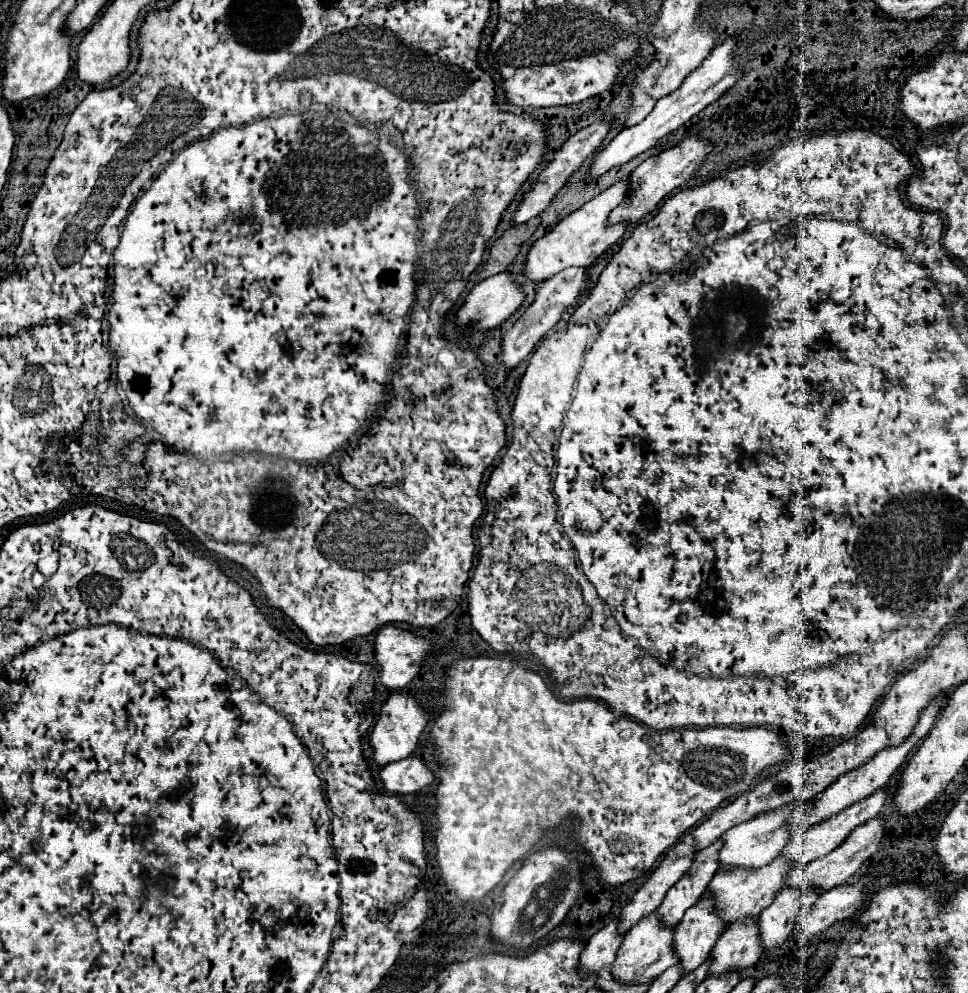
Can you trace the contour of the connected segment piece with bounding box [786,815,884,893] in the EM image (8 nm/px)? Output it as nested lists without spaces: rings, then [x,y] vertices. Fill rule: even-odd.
[[[878,815],[878,817],[872,817],[870,821],[866,821],[864,825],[858,825],[848,837],[846,841],[842,841],[832,853],[824,855],[824,857],[818,857],[816,861],[808,863],[806,867],[802,869],[794,869],[786,881],[786,885],[794,885],[794,887],[810,887],[810,885],[818,885],[820,891],[828,891],[836,885],[842,885],[848,881],[850,875],[856,873],[856,869],[878,849],[880,841],[884,837],[884,815]]]

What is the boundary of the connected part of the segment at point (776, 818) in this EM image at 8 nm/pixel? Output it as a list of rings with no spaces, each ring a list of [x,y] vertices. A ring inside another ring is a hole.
[[[780,807],[780,809],[772,809],[772,813],[762,813],[760,817],[754,817],[752,821],[746,821],[744,825],[736,825],[732,829],[728,829],[722,839],[724,839],[724,847],[720,849],[720,865],[728,867],[728,865],[742,865],[742,867],[762,867],[766,863],[770,863],[780,849],[784,849],[784,845],[788,845],[788,841],[792,841],[792,833],[784,833],[784,829],[780,829],[780,821],[784,821],[784,809],[788,807]]]

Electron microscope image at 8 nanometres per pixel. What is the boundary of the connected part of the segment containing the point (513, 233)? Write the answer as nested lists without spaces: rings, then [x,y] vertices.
[[[540,217],[530,219],[524,225],[514,225],[500,239],[496,239],[490,247],[490,257],[480,273],[480,279],[486,279],[490,275],[496,275],[502,269],[506,269],[520,253],[522,243],[526,243],[538,227],[540,227]]]

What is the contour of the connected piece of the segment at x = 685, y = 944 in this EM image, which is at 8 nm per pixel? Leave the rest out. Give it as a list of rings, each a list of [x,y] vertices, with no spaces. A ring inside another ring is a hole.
[[[704,895],[692,909],[688,909],[688,913],[684,913],[680,925],[676,925],[676,935],[674,935],[676,953],[680,957],[684,973],[694,971],[708,959],[708,949],[716,945],[716,937],[720,937],[720,933],[724,933],[726,927],[728,925],[720,925],[720,917],[716,917],[716,909],[712,909],[712,899],[708,897],[708,901],[704,901]]]

